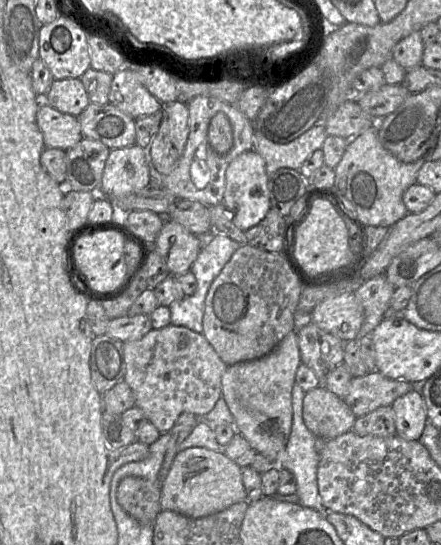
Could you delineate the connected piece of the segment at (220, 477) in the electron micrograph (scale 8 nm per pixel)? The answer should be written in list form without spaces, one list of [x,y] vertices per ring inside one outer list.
[[[192,447],[176,454],[162,483],[160,505],[162,510],[198,519],[224,511],[244,500],[247,500],[247,494],[242,483],[242,469],[225,455],[223,449],[212,451]]]

